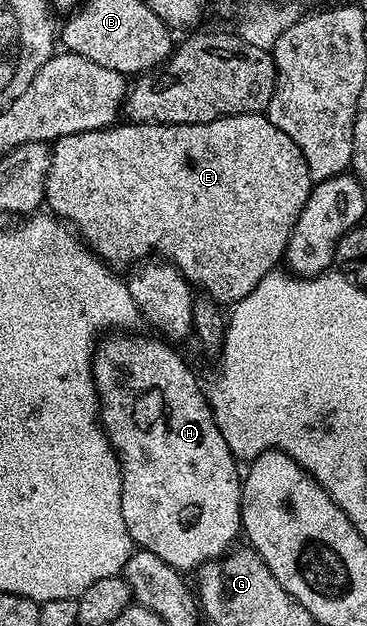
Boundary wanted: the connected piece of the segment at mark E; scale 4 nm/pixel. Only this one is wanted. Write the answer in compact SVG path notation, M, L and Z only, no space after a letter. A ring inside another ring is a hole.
M264 113L227 115L209 123L124 121L119 125L103 127L101 131L83 131L77 135L62 135L51 144L50 150L52 160L44 190L44 203L47 210L55 218L62 219L75 228L80 238L109 267L120 269L119 267L130 266L129 268L131 268L133 265L147 260L151 256L148 254L153 251L156 254L153 256L173 263L193 288L209 295L215 303L221 305L235 305L238 301L242 301L242 297L246 297L246 293L250 293L254 289L254 285L258 285L258 281L262 281L262 277L266 277L266 273L277 270L278 264L284 258L284 250L288 248L290 233L294 233L294 225L306 205L306 197L314 186L314 181L310 177L306 165L306 157L302 157L302 149L298 149L298 145L294 145L294 141L290 141L290 137L286 137L286 133L282 133L282 129L278 129L278 125L270 122L267 114Z

